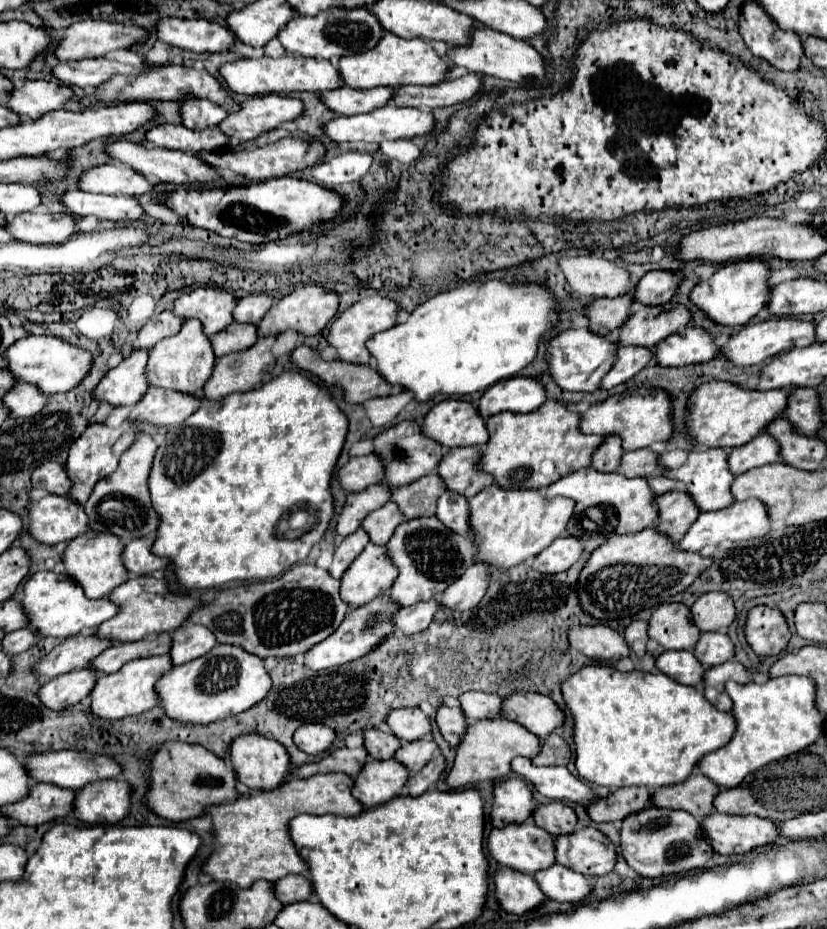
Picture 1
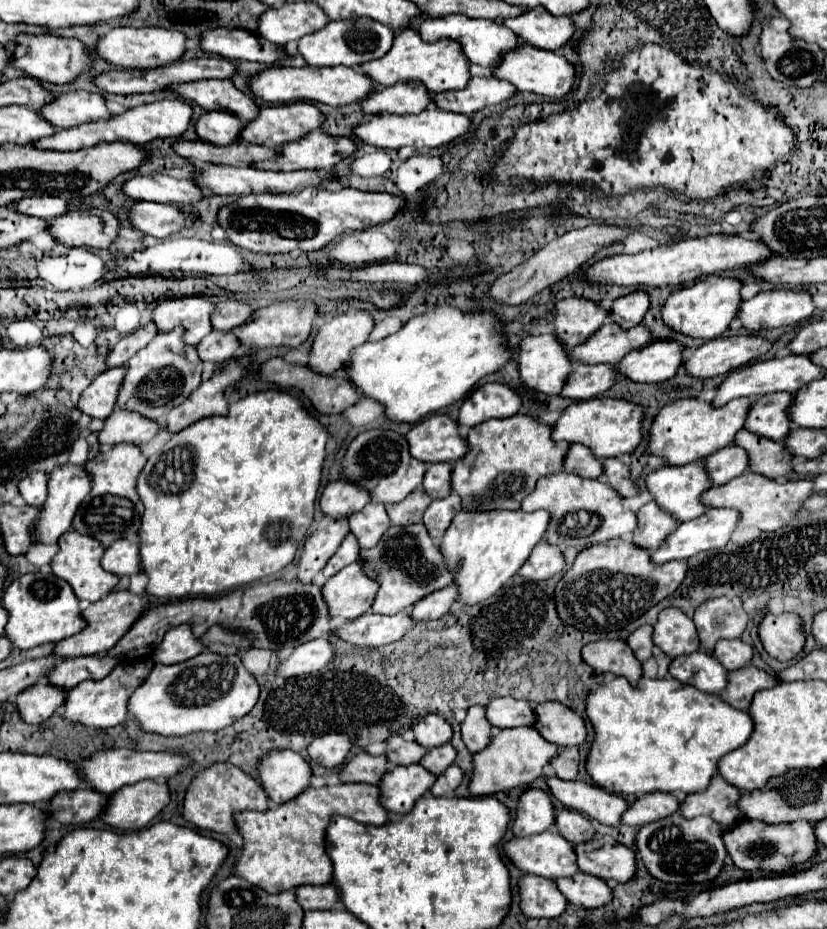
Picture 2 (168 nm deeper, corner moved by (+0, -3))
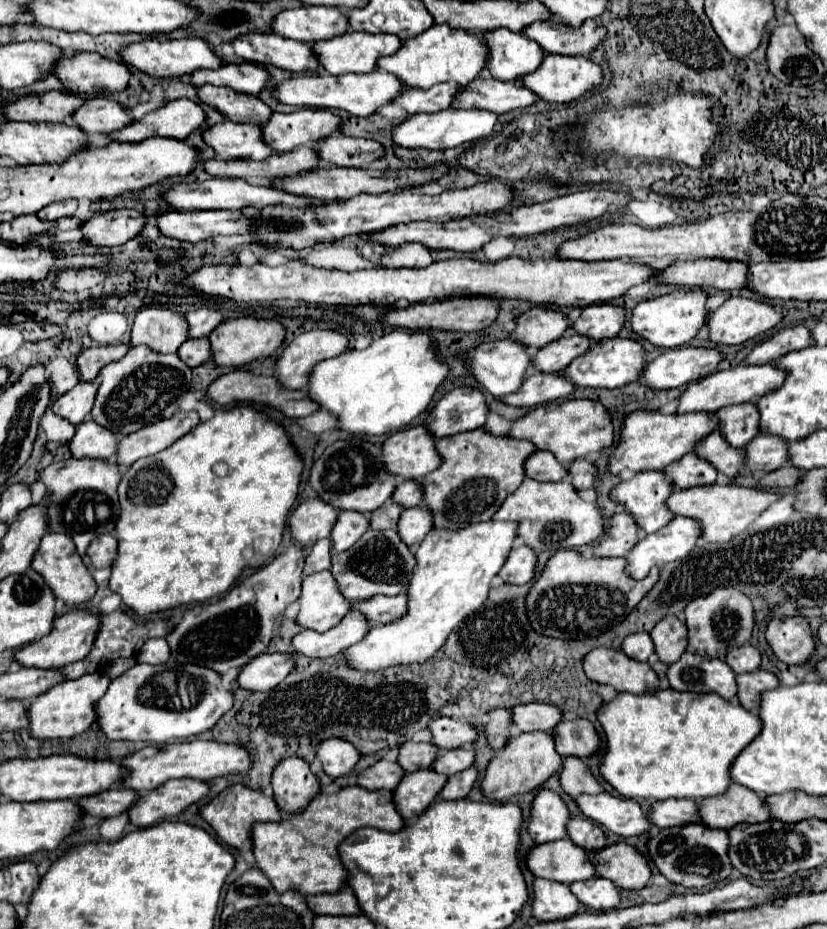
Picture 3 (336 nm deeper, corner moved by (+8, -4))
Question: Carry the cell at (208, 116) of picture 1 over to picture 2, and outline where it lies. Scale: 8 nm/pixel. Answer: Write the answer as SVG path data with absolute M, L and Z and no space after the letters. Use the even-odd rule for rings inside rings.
M226 110L206 112L196 122L198 138L204 142L218 144L218 146L234 142L242 128L244 128L244 122Z

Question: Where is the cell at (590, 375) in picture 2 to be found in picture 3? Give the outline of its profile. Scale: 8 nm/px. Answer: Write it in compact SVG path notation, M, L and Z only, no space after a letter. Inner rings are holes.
M530 371L526 373L526 381L522 381L522 389L510 397L500 397L500 401L514 407L536 407L554 399L564 399L572 391L574 385L556 373L548 375Z

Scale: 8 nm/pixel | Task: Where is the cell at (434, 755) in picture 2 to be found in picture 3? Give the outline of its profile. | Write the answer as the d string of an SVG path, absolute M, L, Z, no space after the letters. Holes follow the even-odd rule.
M460 747L460 749L450 749L450 751L442 751L440 757L434 761L434 771L438 773L446 773L446 775L454 775L460 773L462 769L468 769L474 765L476 759L476 751L472 747Z

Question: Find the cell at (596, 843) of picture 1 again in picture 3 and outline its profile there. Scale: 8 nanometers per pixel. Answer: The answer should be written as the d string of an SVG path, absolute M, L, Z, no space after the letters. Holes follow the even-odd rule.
M614 843L596 853L590 853L598 877L614 881L620 889L642 889L650 879L648 859L628 843Z

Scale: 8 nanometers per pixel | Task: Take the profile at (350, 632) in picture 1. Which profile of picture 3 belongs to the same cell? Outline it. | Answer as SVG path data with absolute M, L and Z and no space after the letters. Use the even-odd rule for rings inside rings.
M262 653L244 665L236 677L246 691L270 691L292 671L292 655Z

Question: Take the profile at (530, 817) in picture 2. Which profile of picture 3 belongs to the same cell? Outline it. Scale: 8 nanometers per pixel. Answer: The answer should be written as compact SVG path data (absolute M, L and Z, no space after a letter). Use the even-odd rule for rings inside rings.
M540 789L534 805L532 817L528 823L528 831L536 843L550 843L568 837L566 825L570 821L570 813L566 803L560 799L558 793Z

